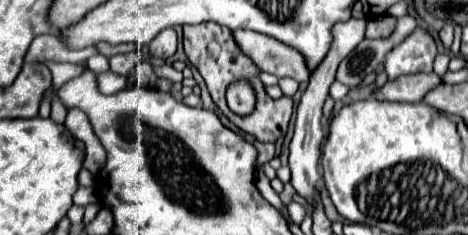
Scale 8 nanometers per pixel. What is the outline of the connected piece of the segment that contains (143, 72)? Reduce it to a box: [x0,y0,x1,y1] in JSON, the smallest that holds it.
[132,59,158,87]

